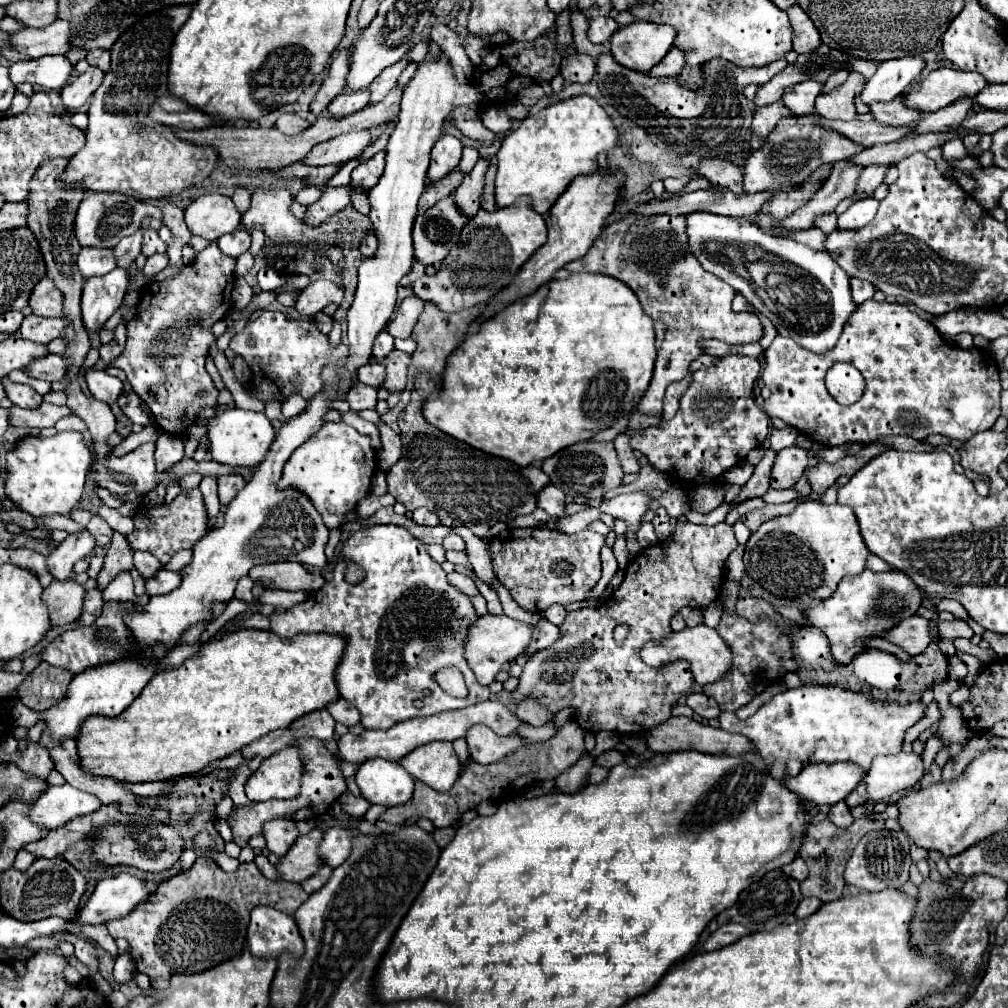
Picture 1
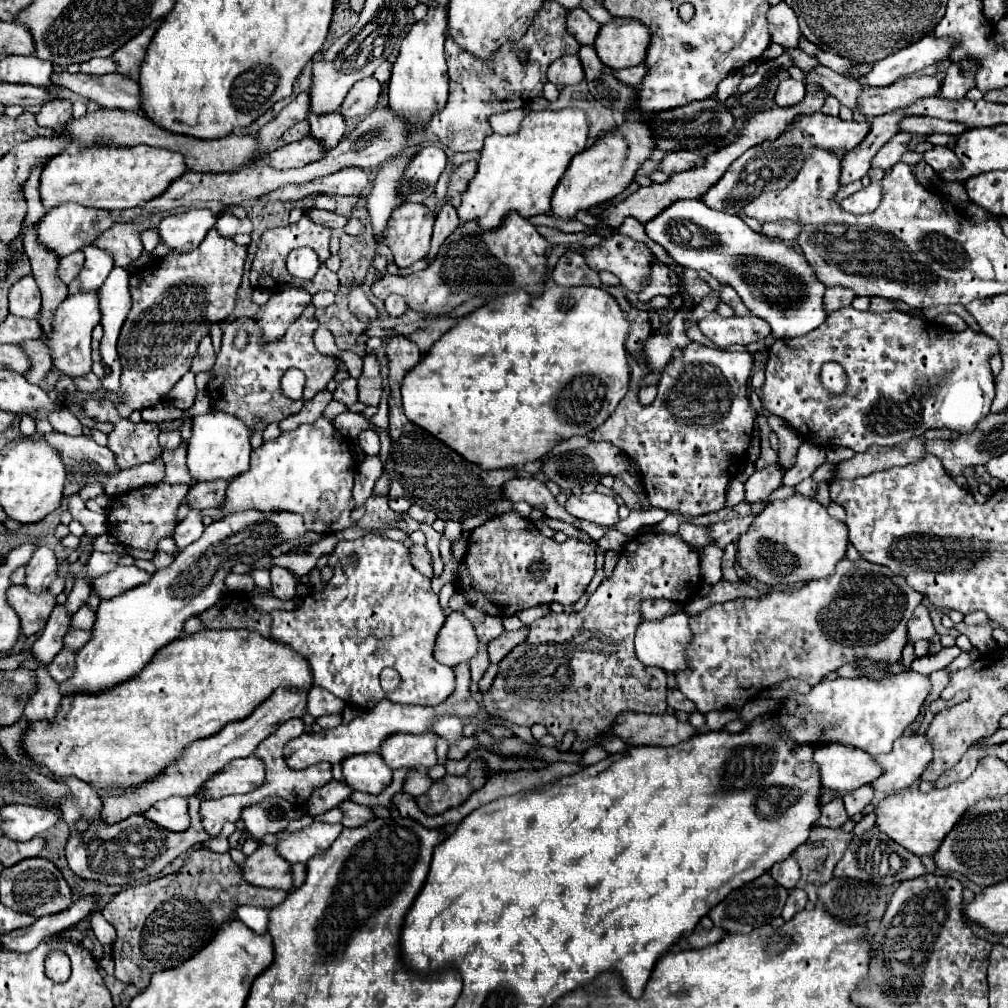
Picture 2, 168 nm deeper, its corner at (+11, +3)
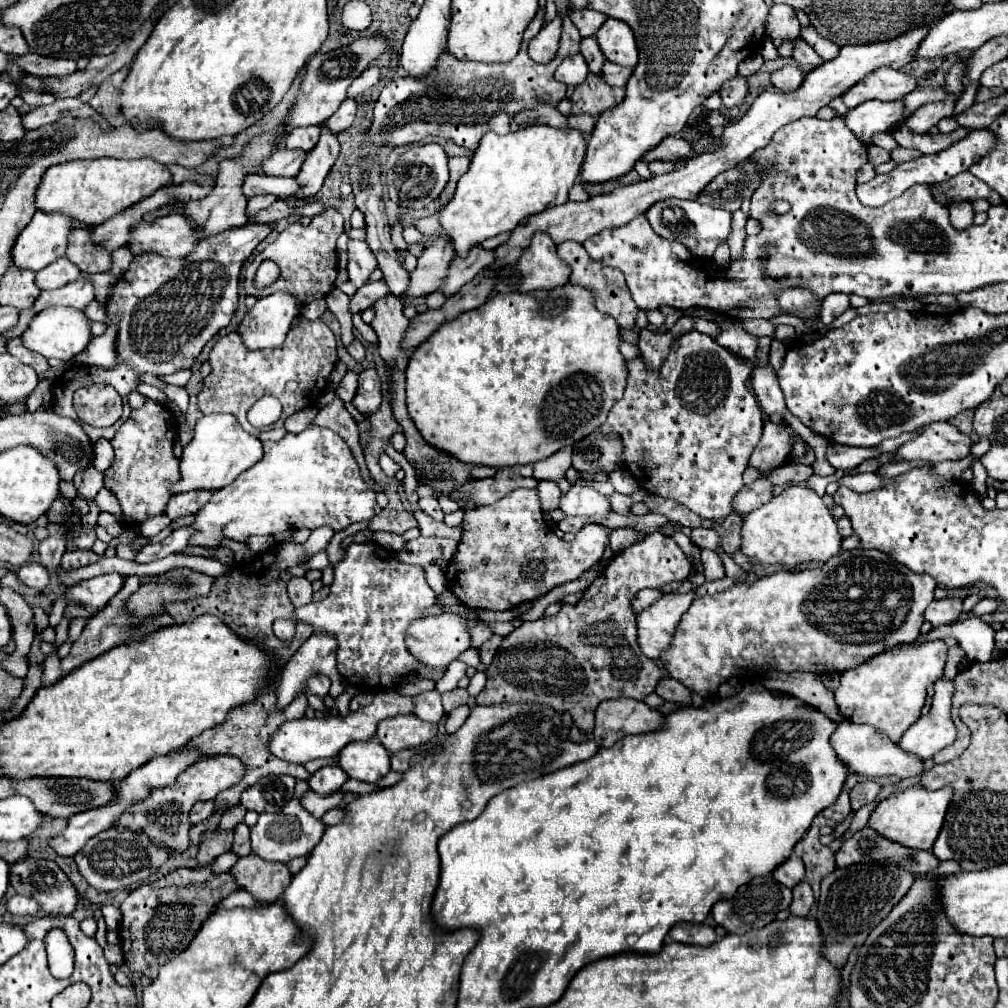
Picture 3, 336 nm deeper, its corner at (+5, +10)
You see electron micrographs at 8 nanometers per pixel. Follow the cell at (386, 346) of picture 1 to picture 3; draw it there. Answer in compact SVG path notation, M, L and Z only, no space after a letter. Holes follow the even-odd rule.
M349 240L349 266L347 266L349 282L355 288L361 288L363 284L369 282L369 276L375 268L377 268L377 260L369 250L367 242Z

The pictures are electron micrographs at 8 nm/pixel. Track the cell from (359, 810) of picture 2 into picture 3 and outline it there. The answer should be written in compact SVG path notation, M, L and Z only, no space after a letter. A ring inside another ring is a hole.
M337 806L337 808L333 808L333 810L329 810L321 820L323 822L327 822L327 826L331 826L331 824L341 824L341 820L345 818L345 808L341 808L341 806Z

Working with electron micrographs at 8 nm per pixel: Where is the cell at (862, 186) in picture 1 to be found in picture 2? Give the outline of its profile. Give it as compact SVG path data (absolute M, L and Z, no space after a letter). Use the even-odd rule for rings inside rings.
M905 131L897 133L889 143L885 143L885 145L879 149L879 153L875 155L871 167L879 167L879 169L885 169L885 171L891 169L895 163L899 163L901 155L907 151L907 145L909 145L911 137L913 137L913 135L911 135L911 133L905 133Z

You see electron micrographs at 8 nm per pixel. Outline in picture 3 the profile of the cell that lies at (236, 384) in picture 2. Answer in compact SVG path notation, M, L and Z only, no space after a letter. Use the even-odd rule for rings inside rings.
M299 316L297 324L289 330L285 342L279 348L247 350L239 332L229 332L215 342L209 354L209 364L211 364L211 374L203 380L203 388L197 396L199 410L203 414L229 412L239 420L243 430L247 430L253 436L259 436L263 430L281 428L285 418L291 416L293 412L317 404L317 398L321 390L325 390L329 374L337 364L335 334L321 318L307 320L305 316ZM265 394L271 394L277 400L281 400L283 414L271 426L255 428L247 420L247 410Z

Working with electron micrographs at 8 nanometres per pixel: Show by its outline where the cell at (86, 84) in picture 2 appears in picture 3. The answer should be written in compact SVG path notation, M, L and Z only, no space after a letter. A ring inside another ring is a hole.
M33 52L17 58L17 62L23 70L27 70L27 74L33 74L33 76L65 76L65 74L77 72L77 64L73 60L47 58Z

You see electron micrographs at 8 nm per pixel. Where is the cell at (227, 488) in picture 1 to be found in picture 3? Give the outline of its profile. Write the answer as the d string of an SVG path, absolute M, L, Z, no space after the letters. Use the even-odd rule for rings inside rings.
M191 490L191 492L183 492L183 494L175 494L169 504L165 514L171 520L177 520L181 516L189 516L189 514L197 514L213 496L213 490Z

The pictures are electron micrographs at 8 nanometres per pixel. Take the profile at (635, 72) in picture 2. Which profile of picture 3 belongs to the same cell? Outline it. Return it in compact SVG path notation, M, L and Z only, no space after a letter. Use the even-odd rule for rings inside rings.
M605 62L601 76L609 86L625 86L631 74L633 74L633 68L625 68L625 66L619 66L619 64Z

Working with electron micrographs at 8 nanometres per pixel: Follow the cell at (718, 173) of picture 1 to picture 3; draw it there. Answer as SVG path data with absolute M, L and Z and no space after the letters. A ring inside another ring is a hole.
M671 136L671 138L665 138L665 142L659 144L655 150L647 152L643 158L649 162L661 160L661 162L681 164L689 154L691 154L691 144L681 136Z

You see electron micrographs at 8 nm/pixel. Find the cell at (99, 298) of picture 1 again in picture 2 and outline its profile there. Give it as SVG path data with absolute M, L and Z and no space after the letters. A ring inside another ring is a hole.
M75 293L69 295L51 317L51 333L41 335L41 341L47 345L51 361L69 377L81 377L91 371L91 331L99 323L97 293Z

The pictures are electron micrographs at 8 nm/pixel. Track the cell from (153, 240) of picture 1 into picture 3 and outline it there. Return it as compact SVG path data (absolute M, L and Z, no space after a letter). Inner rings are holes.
M73 228L69 236L69 248L65 254L71 262L75 262L81 272L107 272L111 268L111 250L95 244L91 240L89 228Z

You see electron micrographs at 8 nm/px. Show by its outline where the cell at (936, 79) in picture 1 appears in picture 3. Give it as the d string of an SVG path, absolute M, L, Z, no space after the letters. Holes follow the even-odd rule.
M883 68L863 78L863 82L855 84L841 98L849 108L855 108L867 100L883 100L883 102L903 100L915 88L917 88L915 76L899 72L899 70Z

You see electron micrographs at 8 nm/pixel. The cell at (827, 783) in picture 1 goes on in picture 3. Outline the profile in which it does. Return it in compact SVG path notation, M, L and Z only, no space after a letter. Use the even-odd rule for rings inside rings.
M839 722L837 730L831 734L831 746L839 760L849 768L853 774L861 774L863 778L879 778L879 776L897 776L909 778L923 772L923 762L911 754L905 754L895 742L891 742L885 734L877 732L871 726L861 726L853 722Z

